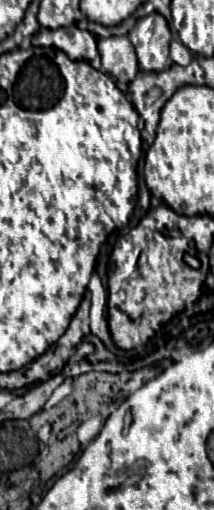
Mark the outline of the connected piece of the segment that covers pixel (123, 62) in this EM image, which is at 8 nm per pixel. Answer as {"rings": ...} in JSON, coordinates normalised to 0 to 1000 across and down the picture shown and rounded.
{"rings":[[[589,71],[467,75],[458,102],[477,114],[477,137],[505,141],[542,161],[598,165],[654,137],[617,82]]]}

